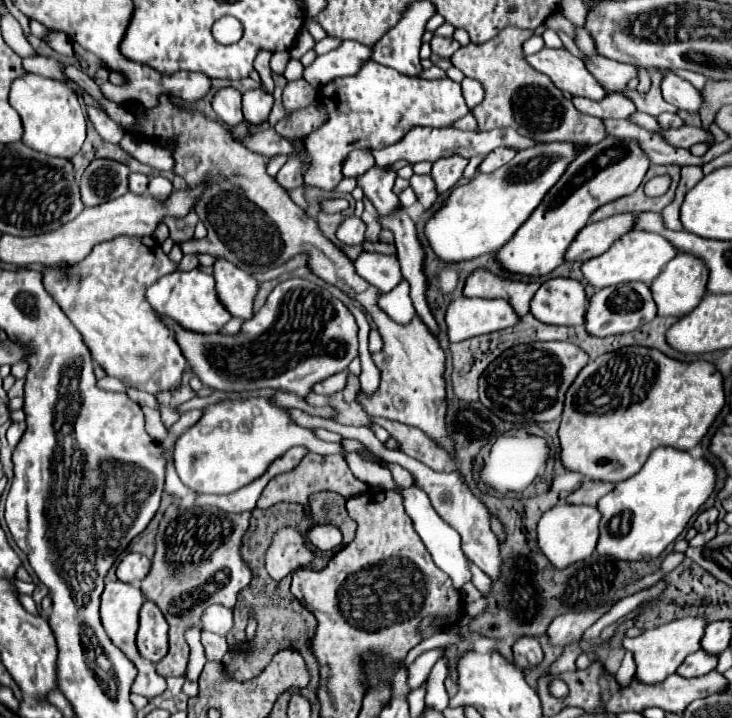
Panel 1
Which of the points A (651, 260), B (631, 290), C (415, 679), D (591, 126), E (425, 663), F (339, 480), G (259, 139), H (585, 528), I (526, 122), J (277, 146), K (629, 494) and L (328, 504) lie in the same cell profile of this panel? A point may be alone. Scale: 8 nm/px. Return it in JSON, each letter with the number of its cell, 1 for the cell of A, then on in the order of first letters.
{"A":1,"B":2,"C":3,"D":4,"E":3,"F":5,"G":6,"H":7,"I":4,"J":6,"K":8,"L":9}

